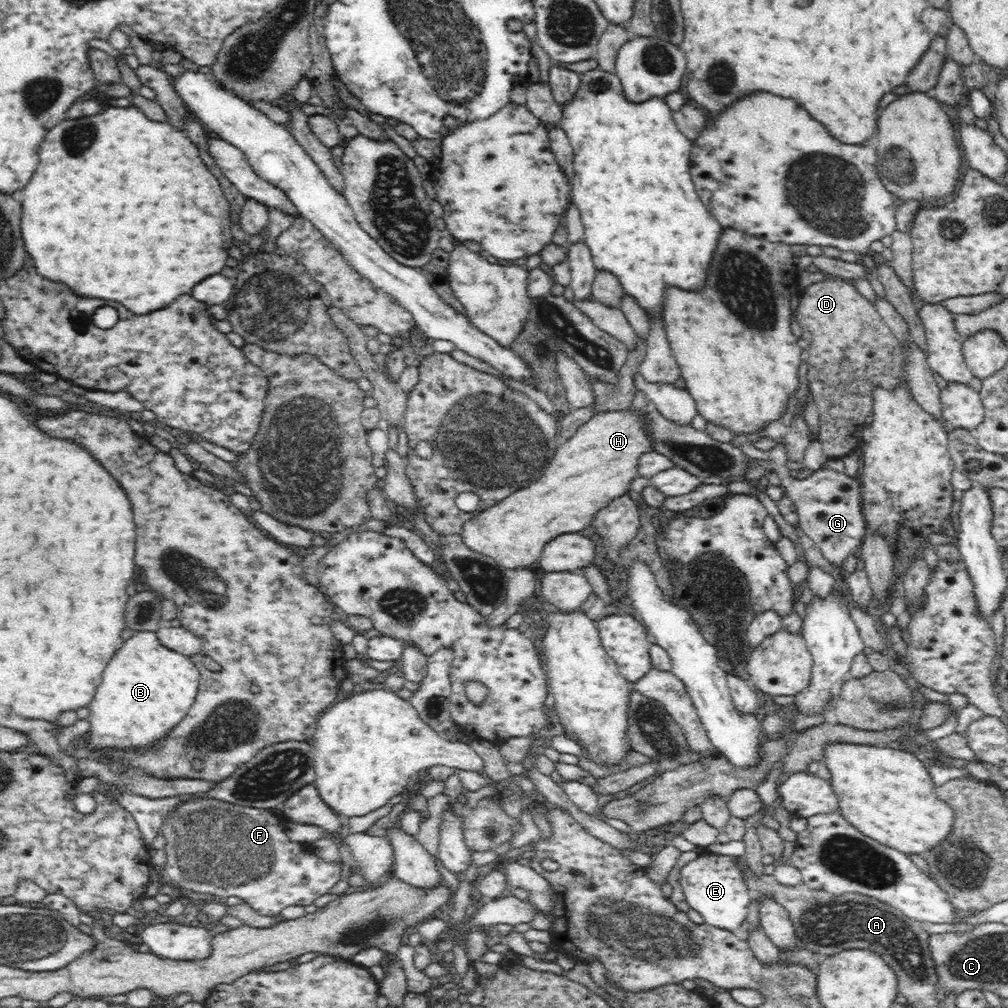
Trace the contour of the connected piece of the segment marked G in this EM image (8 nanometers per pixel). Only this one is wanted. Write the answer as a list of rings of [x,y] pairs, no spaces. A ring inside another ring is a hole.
[[[754,437],[744,443],[742,452],[750,460],[768,461],[770,470],[776,472],[781,479],[781,487],[785,489],[784,495],[790,498],[795,506],[800,528],[814,541],[824,558],[840,573],[846,558],[850,554],[857,554],[863,538],[867,535],[866,521],[861,511],[859,479],[824,466],[813,471],[812,474],[794,479],[790,476],[790,469],[788,469],[790,457],[782,440],[777,440],[778,448],[758,450],[754,447],[753,439]]]

